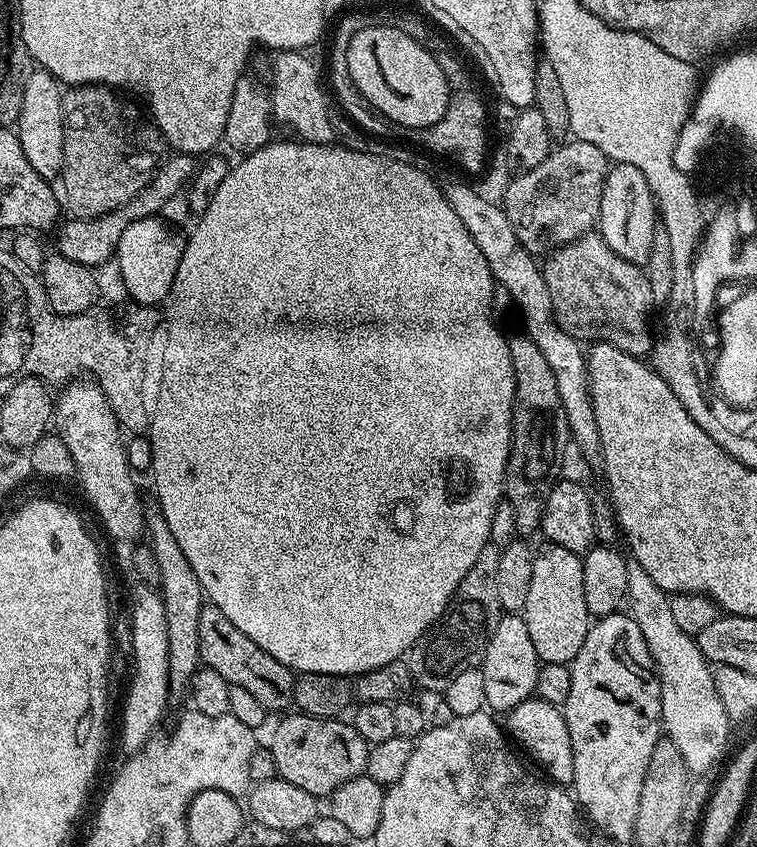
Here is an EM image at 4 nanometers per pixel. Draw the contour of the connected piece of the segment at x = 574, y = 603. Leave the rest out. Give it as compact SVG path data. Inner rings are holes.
M548 544L534 555L530 574L530 594L526 597L523 618L541 664L567 664L582 650L590 627L586 594L582 594L583 559L557 544Z

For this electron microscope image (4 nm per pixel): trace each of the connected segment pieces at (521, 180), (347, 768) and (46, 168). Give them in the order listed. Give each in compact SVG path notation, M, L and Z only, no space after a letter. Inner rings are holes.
M572 138L564 143L568 142L561 148L560 145L553 147L534 170L513 175L502 199L502 207L518 240L536 258L593 231L600 219L602 186L608 177L609 158L598 146L590 146L590 142Z
M295 715L286 717L277 726L270 741L279 779L299 786L311 796L328 798L334 790L338 790L338 786L342 786L342 782L365 775L370 746L347 719Z
M33 67L26 78L20 118L14 125L14 131L30 166L34 166L44 180L55 181L55 176L57 179L64 171L64 92L60 81L42 67Z

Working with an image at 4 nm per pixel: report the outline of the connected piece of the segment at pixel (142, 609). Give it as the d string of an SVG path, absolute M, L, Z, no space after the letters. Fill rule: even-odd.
M140 586L135 589L136 610L136 680L128 700L125 739L138 750L157 731L164 707L170 701L168 690L168 643L166 642L166 610L159 591Z

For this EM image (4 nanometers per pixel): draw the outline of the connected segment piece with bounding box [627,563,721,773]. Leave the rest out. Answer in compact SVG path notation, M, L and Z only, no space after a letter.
M631 563L627 570L627 588L630 615L634 617L638 628L642 630L642 636L647 642L647 649L650 650L652 660L656 664L663 698L663 718L661 720L663 731L667 739L672 740L678 750L682 751L682 758L689 771L704 773L706 767L714 766L720 760L718 754L721 744L708 744L708 679L714 675L713 669L699 650L693 635L687 634L678 626L672 613L671 597L657 586L646 570L635 563Z

